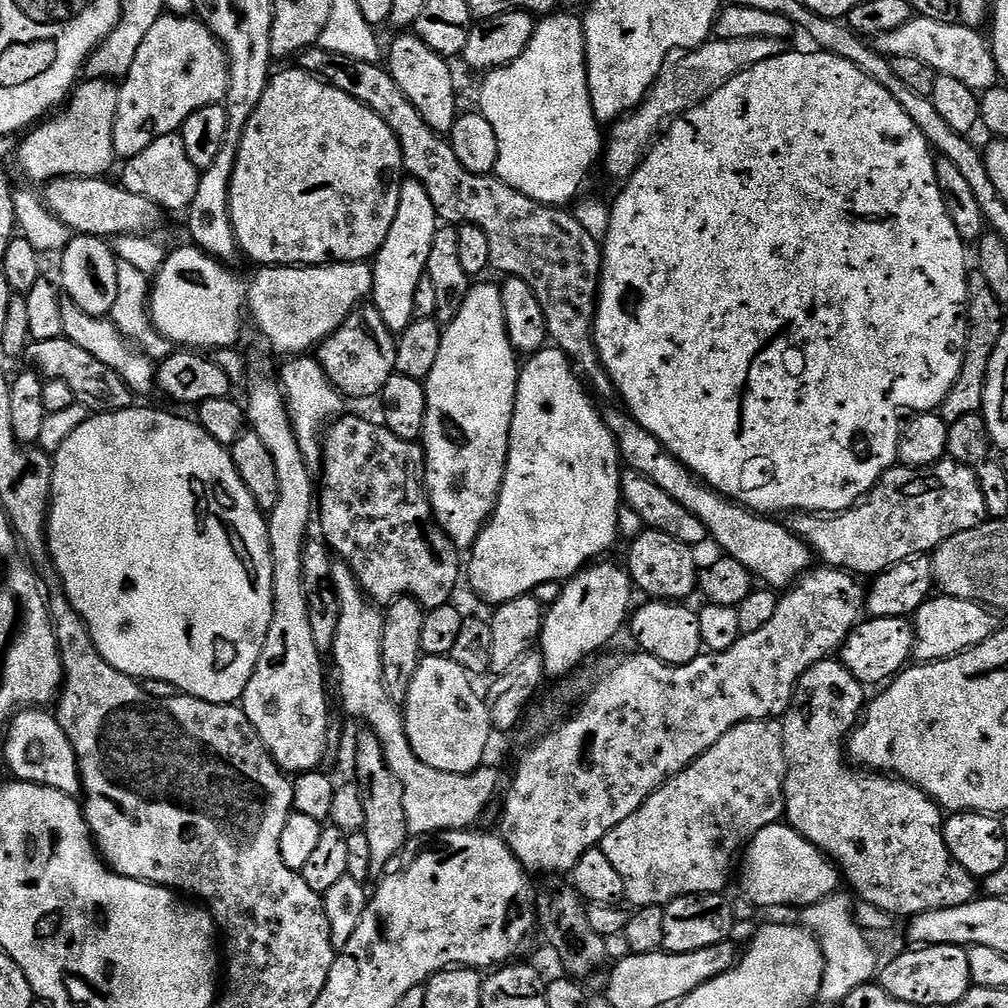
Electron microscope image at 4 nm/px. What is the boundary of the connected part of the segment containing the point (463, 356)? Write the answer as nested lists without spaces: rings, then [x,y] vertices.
[[[476,282],[469,287],[466,302],[462,302],[462,310],[458,310],[458,318],[454,318],[444,328],[442,346],[434,361],[434,370],[430,370],[427,380],[423,381],[426,390],[426,422],[422,437],[426,466],[424,482],[428,485],[428,497],[436,523],[461,550],[471,549],[472,543],[488,523],[488,517],[496,508],[500,497],[500,487],[508,461],[516,387],[522,367],[517,350],[510,342],[510,334],[506,330],[500,284],[480,283],[484,282]]]

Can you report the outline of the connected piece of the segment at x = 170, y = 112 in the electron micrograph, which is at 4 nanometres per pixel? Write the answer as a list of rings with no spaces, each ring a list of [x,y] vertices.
[[[165,14],[154,22],[146,38],[142,38],[142,46],[138,46],[138,54],[134,54],[134,66],[130,66],[128,75],[123,77],[119,85],[117,121],[114,122],[113,150],[121,161],[128,161],[150,142],[163,136],[179,133],[180,127],[194,114],[194,110],[202,110],[202,106],[221,103],[228,96],[230,86],[230,70],[228,69],[228,52],[219,38],[208,29],[203,19],[196,20],[192,16],[174,16]]]

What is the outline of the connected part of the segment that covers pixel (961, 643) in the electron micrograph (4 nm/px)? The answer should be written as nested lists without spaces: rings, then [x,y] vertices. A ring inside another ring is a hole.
[[[943,594],[933,595],[917,610],[914,617],[915,659],[921,664],[932,664],[935,660],[949,660],[951,656],[968,652],[974,646],[986,642],[986,638],[997,631],[995,618],[997,619],[983,604]]]

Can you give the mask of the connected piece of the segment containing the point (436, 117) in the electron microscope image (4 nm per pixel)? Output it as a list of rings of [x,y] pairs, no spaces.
[[[400,34],[392,45],[386,48],[386,67],[388,73],[398,82],[398,90],[410,98],[410,103],[418,114],[422,114],[422,122],[430,126],[430,130],[441,134],[451,133],[458,115],[456,109],[456,80],[452,77],[452,68],[445,57],[440,56],[422,38],[414,34]]]

